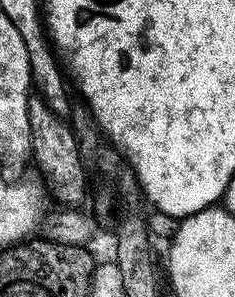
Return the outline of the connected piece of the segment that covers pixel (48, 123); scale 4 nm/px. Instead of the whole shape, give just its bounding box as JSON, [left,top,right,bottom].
[29,95,85,207]

